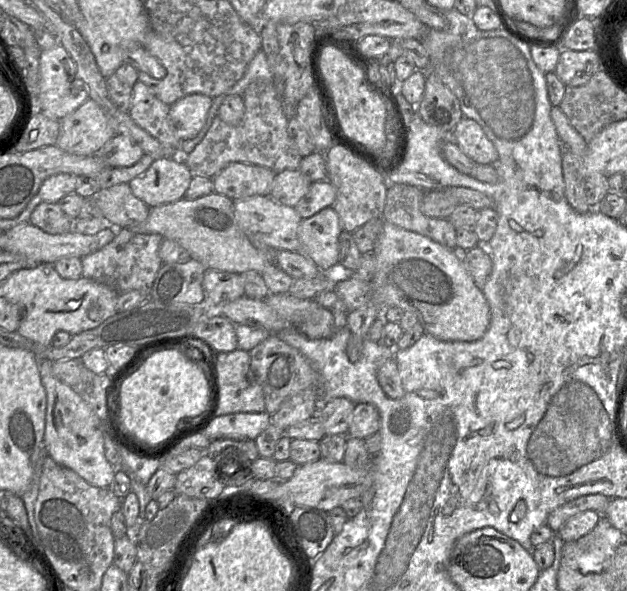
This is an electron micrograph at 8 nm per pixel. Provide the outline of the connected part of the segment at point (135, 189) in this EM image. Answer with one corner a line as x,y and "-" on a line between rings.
161,157
142,175
132,179
129,186
135,197
153,208
183,199
192,177
181,158

